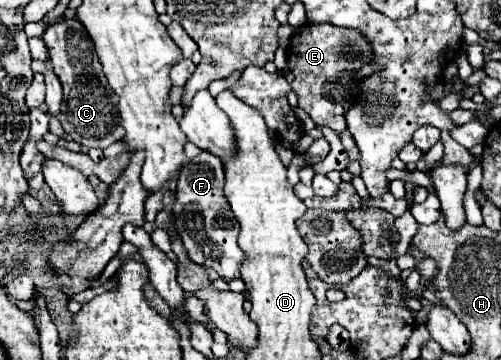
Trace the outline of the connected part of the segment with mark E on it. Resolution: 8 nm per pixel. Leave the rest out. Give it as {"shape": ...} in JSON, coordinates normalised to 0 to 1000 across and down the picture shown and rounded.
{"shape":[[[603,69],[587,86],[575,131],[575,186],[587,203],[583,247],[595,264],[595,297],[603,297],[631,347],[651,347],[679,369],[691,358],[687,314],[711,281],[707,192],[719,192],[739,169],[739,125],[715,86],[683,81],[667,69]]]}

